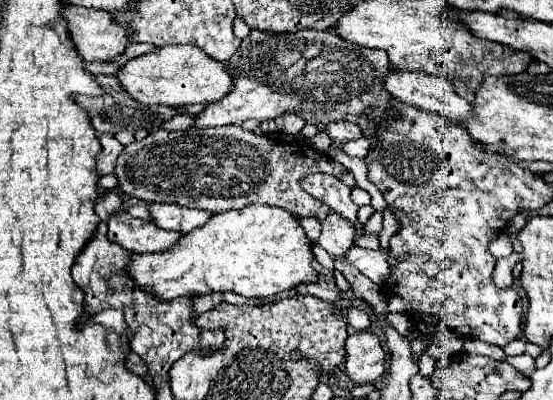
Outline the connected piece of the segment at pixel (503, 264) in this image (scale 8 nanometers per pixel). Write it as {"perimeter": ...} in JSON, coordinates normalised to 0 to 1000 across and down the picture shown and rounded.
{"perimeter":[[[928,628],[920,643],[910,643],[910,648],[899,653],[895,683],[892,683],[892,698],[895,698],[895,713],[899,713],[899,718],[917,718],[917,713],[928,708],[924,673],[928,673],[928,663],[931,663],[935,653],[942,653],[942,638],[931,633],[931,628]]]}

